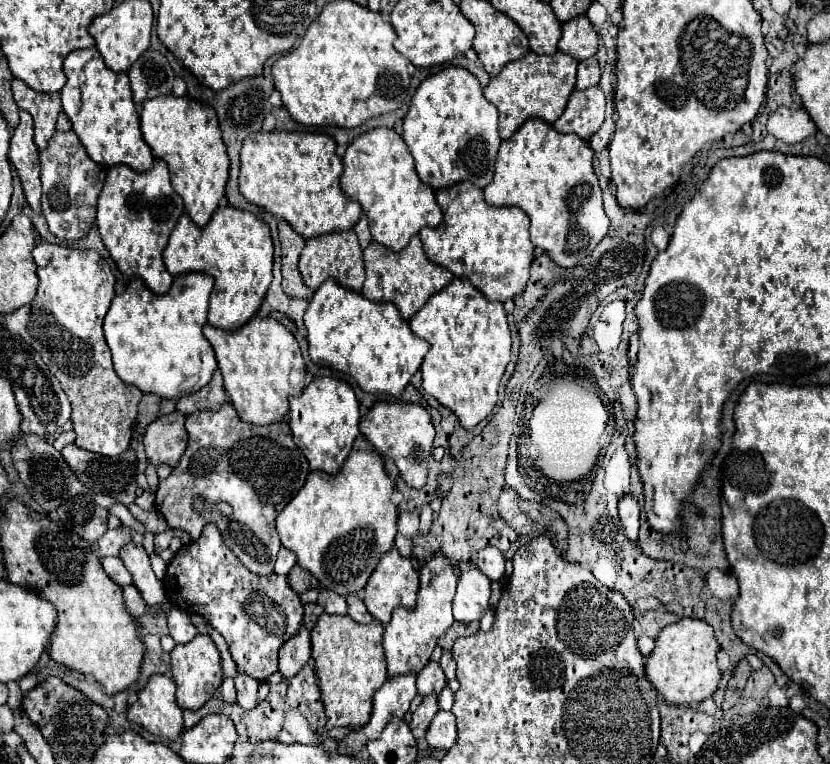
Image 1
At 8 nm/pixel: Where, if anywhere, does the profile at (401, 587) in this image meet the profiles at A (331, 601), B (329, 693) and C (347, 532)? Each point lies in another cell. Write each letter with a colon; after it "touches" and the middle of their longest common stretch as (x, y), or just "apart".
A: apart
B: touches (379, 622)
C: touches (375, 568)

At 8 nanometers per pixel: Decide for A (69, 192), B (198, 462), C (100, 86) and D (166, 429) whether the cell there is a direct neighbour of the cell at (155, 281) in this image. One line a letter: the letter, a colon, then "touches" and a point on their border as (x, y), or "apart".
A: touches (99, 195)
B: apart
C: touches (133, 168)
D: apart

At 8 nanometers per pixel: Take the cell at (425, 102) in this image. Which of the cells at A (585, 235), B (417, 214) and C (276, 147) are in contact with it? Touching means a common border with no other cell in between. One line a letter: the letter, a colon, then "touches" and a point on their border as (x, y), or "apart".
A: touches (494, 165)
B: touches (414, 164)
C: apart

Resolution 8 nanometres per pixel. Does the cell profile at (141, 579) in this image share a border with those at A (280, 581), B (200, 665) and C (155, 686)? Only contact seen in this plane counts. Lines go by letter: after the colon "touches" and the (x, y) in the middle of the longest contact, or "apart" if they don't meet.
A: touches (164, 590)
B: apart
C: apart

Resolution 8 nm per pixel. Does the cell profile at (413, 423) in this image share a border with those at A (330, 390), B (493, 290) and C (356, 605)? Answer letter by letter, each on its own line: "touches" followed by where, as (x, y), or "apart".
A: touches (358, 426)
B: apart
C: apart

